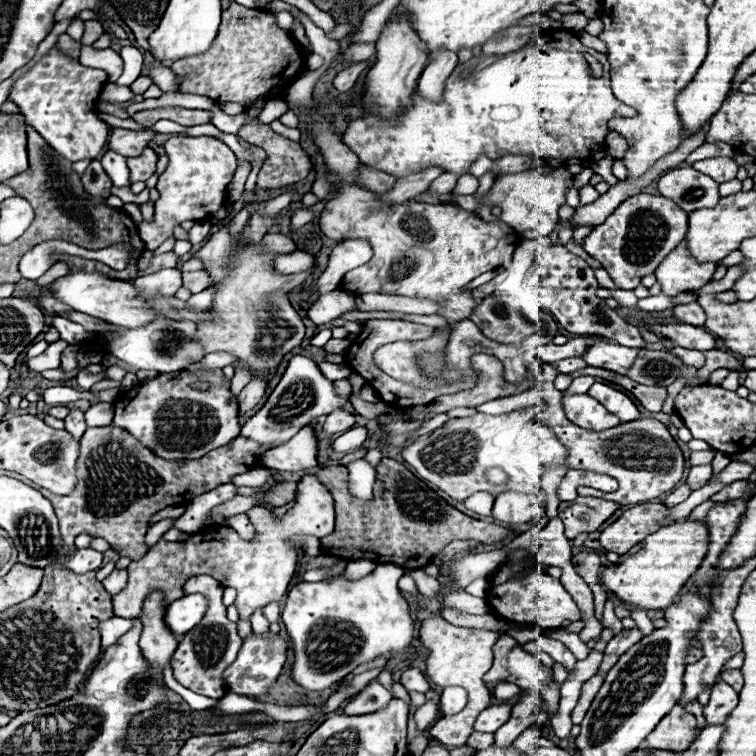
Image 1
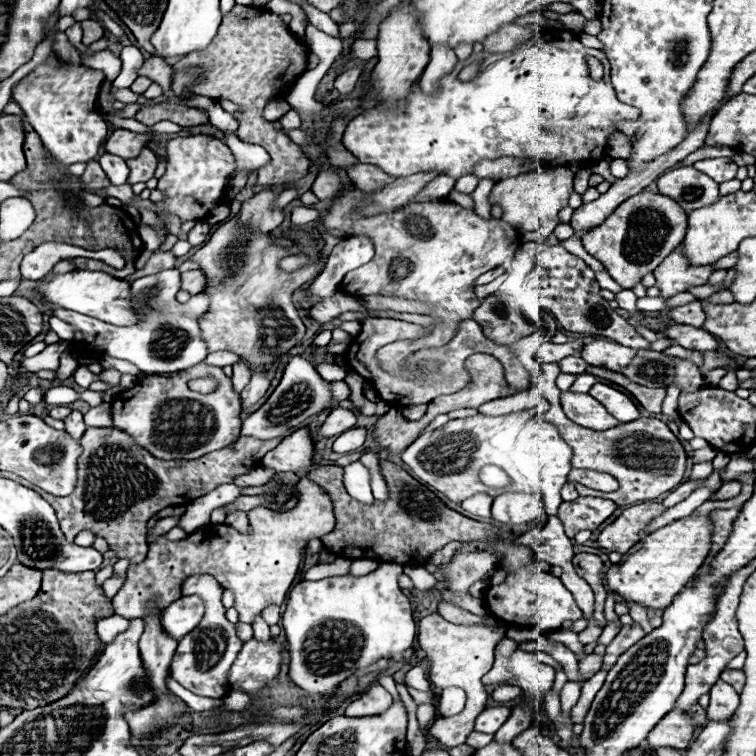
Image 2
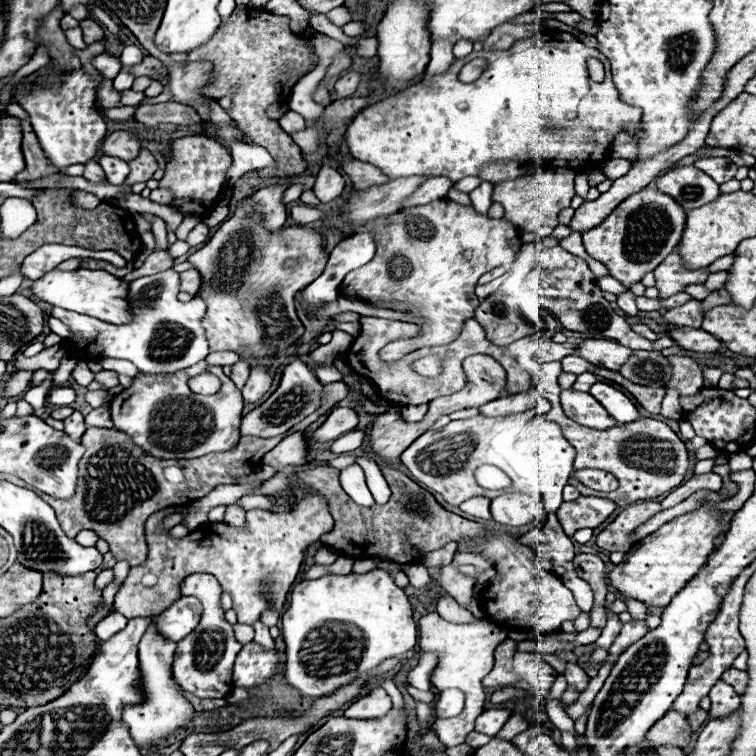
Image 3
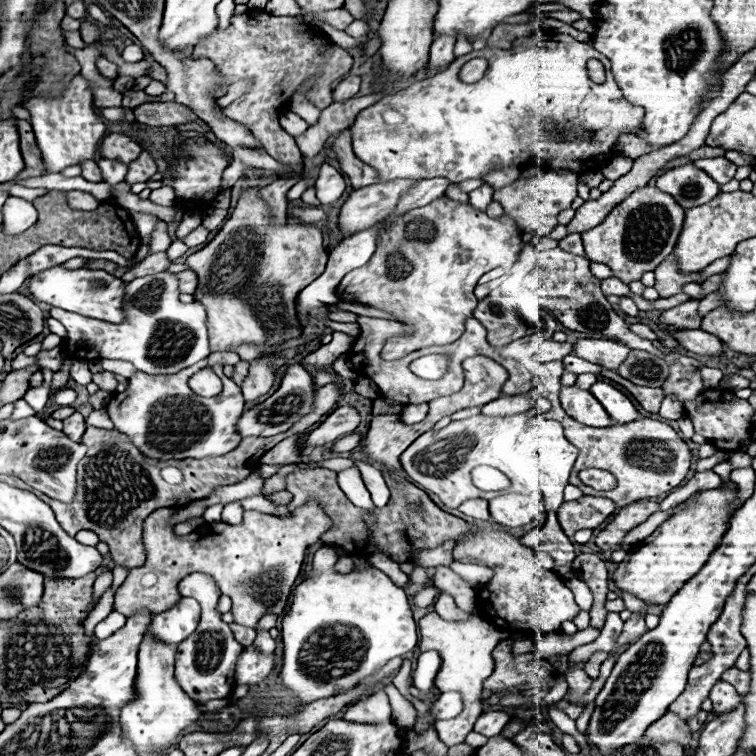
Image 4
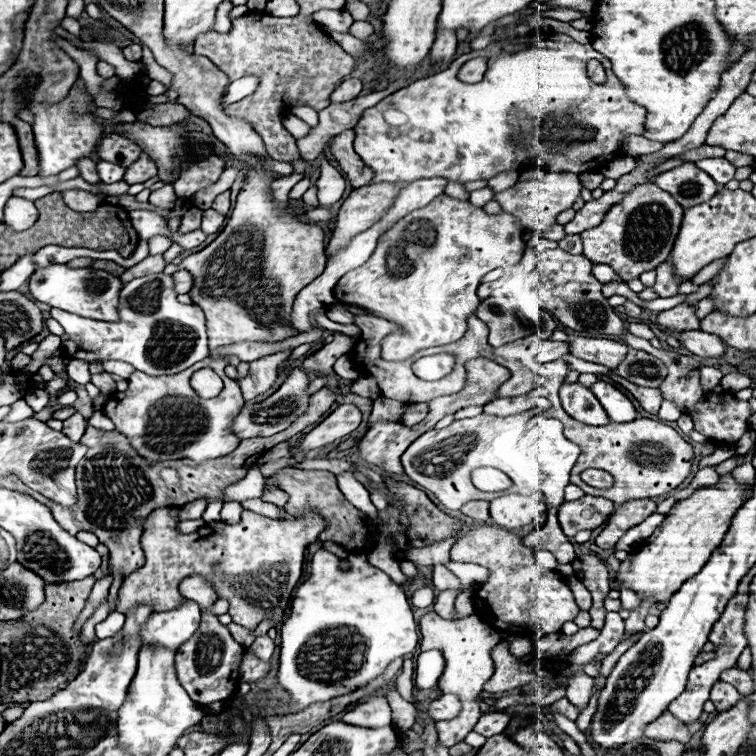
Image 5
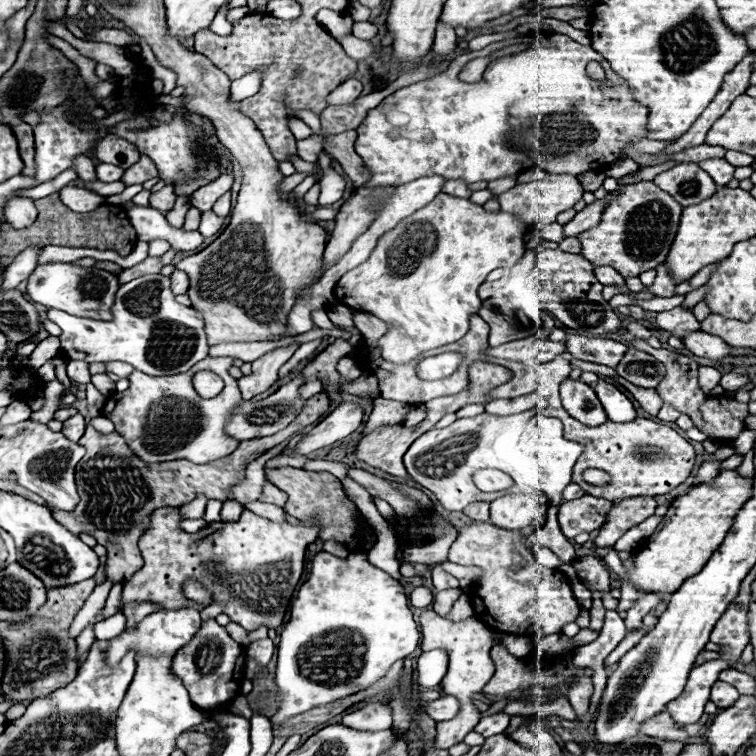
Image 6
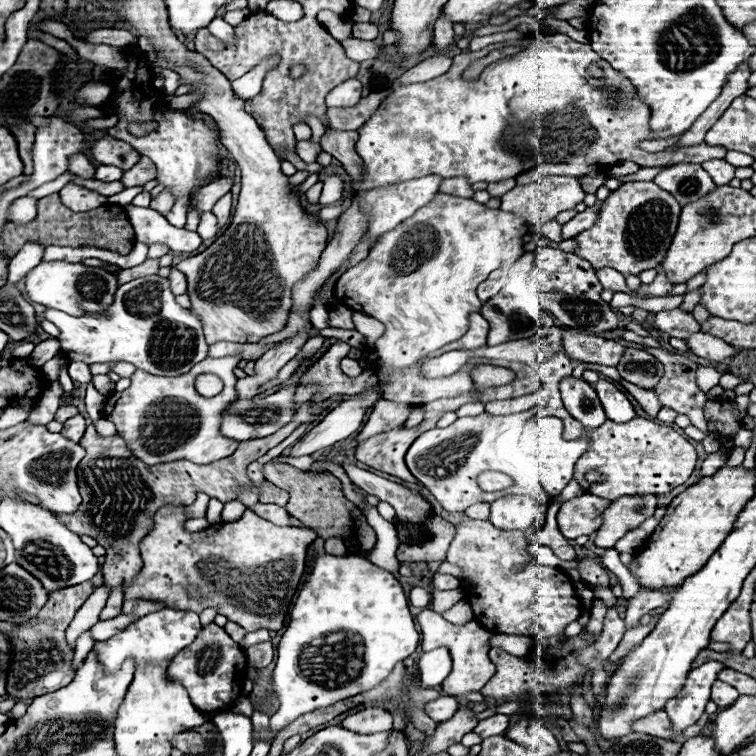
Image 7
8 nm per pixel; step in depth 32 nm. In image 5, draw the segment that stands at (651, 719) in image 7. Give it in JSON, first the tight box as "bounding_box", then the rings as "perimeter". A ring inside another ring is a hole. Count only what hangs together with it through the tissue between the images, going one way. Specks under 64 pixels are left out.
{"bounding_box":[644,712,690,744],"perimeter":[[[664,712],[656,720],[646,724],[644,736],[654,738],[654,740],[668,740],[668,742],[678,740],[682,744],[688,744],[688,740],[690,740],[686,724],[680,724],[678,720],[674,720],[674,716],[670,712]]]}

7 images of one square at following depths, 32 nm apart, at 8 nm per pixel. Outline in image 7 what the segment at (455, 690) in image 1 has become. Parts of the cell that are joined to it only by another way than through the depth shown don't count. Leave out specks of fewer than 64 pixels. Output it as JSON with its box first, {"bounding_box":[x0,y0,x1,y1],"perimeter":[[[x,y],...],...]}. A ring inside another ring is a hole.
{"bounding_box":[424,696,458,722],"perimeter":[[[440,696],[436,700],[426,702],[426,706],[424,706],[424,712],[436,722],[450,720],[456,714],[456,710],[458,710],[458,702],[454,696]]]}

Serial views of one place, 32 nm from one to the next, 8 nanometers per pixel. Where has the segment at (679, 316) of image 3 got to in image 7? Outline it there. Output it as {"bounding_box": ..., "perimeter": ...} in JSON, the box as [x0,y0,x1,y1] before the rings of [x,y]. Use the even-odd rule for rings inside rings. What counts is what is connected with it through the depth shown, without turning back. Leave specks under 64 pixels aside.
{"bounding_box":[654,308,700,340],"perimeter":[[[680,308],[658,312],[654,322],[656,322],[656,328],[660,332],[666,332],[670,338],[688,340],[692,334],[700,332],[700,324],[692,318],[692,314],[682,312]]]}

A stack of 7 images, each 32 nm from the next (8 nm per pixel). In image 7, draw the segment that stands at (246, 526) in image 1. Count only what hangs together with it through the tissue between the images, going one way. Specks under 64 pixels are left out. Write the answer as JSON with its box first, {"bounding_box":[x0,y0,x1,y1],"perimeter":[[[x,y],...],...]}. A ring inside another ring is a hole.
{"bounding_box":[222,500,244,522],"perimeter":[[[232,500],[232,502],[226,502],[224,504],[224,510],[222,510],[222,520],[224,522],[236,522],[242,518],[244,514],[244,504],[240,500]]]}

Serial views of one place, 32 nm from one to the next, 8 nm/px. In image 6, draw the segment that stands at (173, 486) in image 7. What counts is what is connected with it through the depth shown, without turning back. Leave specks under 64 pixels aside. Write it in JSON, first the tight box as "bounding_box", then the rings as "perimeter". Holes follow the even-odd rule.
{"bounding_box":[56,394,330,584],"perimeter":[[[316,394],[306,400],[306,406],[296,416],[292,424],[288,424],[282,432],[272,434],[268,438],[244,440],[240,442],[238,450],[222,460],[208,462],[208,464],[192,464],[190,460],[174,460],[174,462],[160,462],[160,464],[146,464],[142,462],[126,444],[124,438],[114,434],[100,434],[90,424],[86,426],[86,434],[80,438],[80,444],[86,448],[86,456],[78,464],[78,494],[80,504],[74,512],[56,512],[56,520],[64,524],[74,534],[90,534],[96,536],[98,544],[108,550],[106,558],[106,578],[112,584],[128,582],[144,564],[138,540],[148,530],[150,516],[156,508],[162,506],[184,506],[190,504],[198,494],[206,494],[208,498],[216,498],[220,502],[228,500],[232,486],[242,482],[246,476],[246,466],[262,456],[266,450],[278,446],[282,440],[290,438],[300,428],[314,424],[330,406],[330,398],[324,394]],[[170,470],[174,472],[174,480],[162,478],[160,472]]]}

